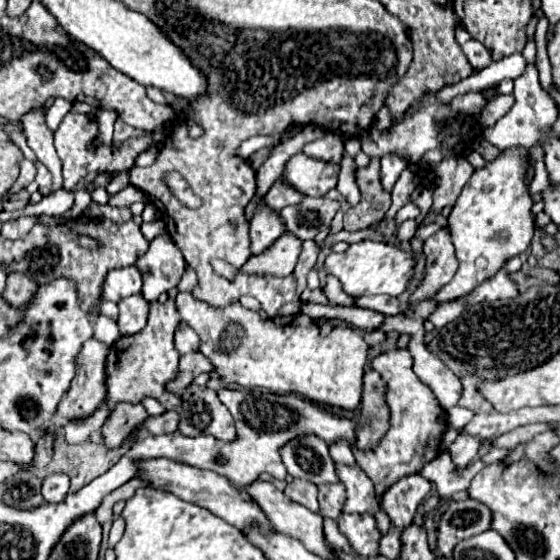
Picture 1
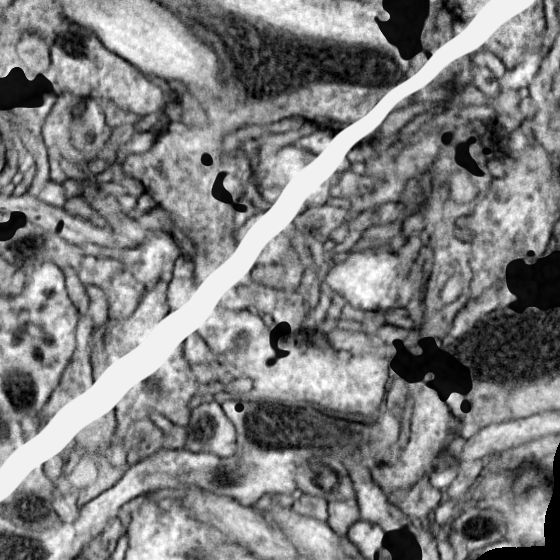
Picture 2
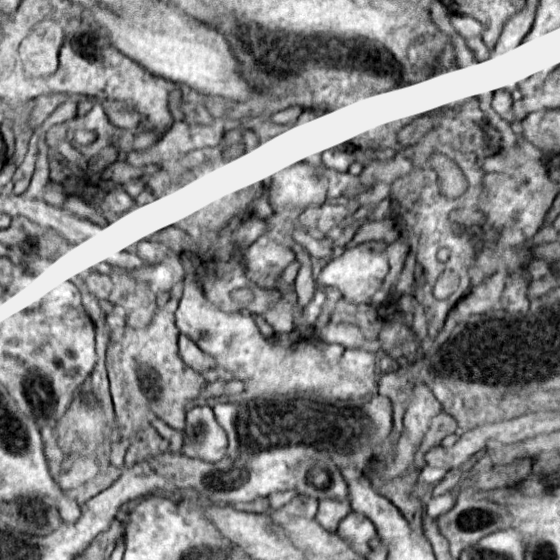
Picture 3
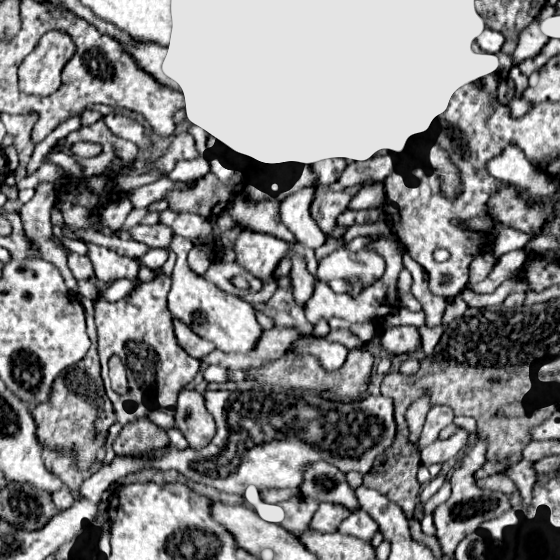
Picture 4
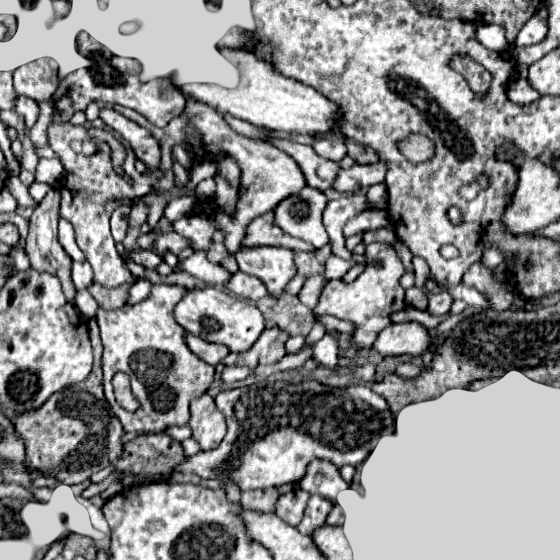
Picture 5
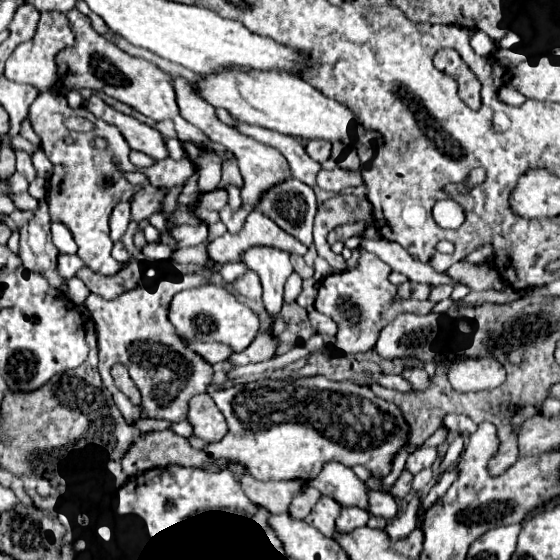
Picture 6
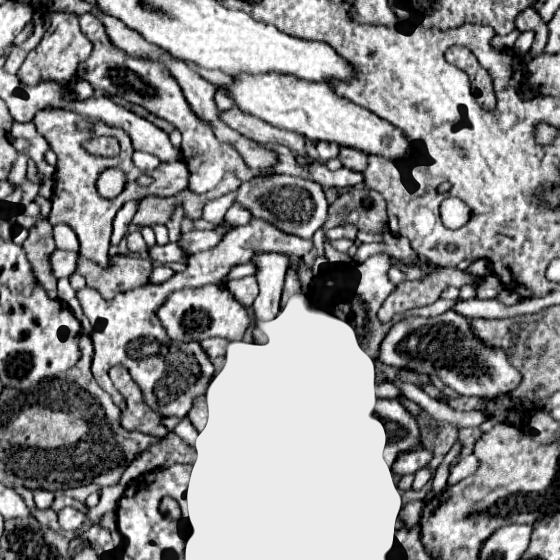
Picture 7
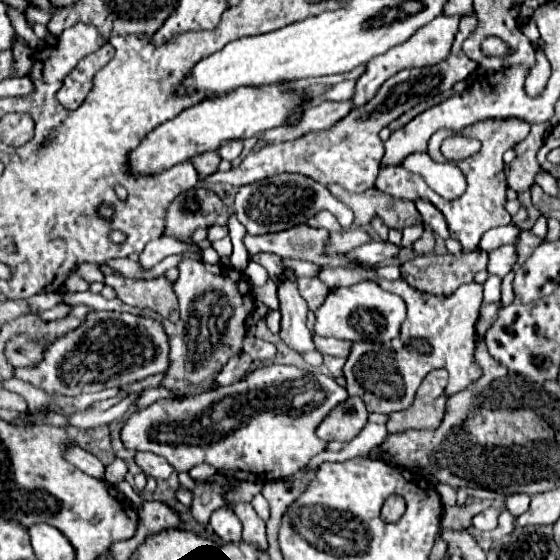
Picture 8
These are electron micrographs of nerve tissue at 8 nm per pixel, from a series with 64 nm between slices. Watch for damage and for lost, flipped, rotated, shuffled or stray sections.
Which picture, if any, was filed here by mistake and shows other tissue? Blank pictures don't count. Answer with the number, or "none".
none

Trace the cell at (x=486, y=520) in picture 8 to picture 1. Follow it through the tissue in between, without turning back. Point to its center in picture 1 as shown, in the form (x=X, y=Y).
(x=56, y=487)

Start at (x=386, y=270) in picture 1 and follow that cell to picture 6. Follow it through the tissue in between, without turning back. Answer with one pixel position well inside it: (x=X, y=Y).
(x=322, y=268)

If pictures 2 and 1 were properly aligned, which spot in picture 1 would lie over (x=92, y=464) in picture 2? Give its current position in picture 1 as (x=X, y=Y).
(x=83, y=453)

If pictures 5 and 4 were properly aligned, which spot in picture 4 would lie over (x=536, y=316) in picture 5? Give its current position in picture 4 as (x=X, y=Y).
(x=533, y=311)

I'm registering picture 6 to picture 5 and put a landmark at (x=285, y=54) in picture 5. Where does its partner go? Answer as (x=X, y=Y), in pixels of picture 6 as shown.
(x=283, y=57)

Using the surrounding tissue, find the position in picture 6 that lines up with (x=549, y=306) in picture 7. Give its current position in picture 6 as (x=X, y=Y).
(x=541, y=300)

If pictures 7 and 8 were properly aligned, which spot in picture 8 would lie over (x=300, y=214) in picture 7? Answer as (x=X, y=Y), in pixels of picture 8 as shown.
(x=259, y=214)

